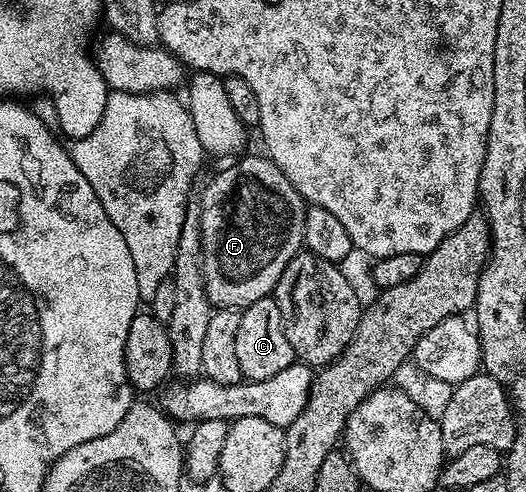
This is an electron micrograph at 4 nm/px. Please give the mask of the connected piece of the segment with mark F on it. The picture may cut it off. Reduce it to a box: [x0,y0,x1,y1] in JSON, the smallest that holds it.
[201,156,306,308]

